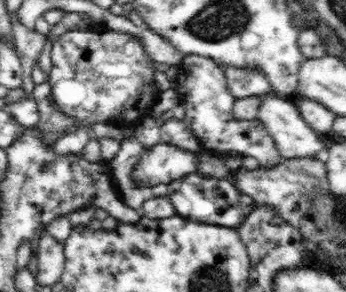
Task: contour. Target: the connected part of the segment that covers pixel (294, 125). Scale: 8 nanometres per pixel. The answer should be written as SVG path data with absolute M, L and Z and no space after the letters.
M274 93L260 95L260 107L256 116L265 124L270 137L278 147L279 154L283 158L315 157L324 159L327 147L319 136L304 120L294 100L277 96Z

